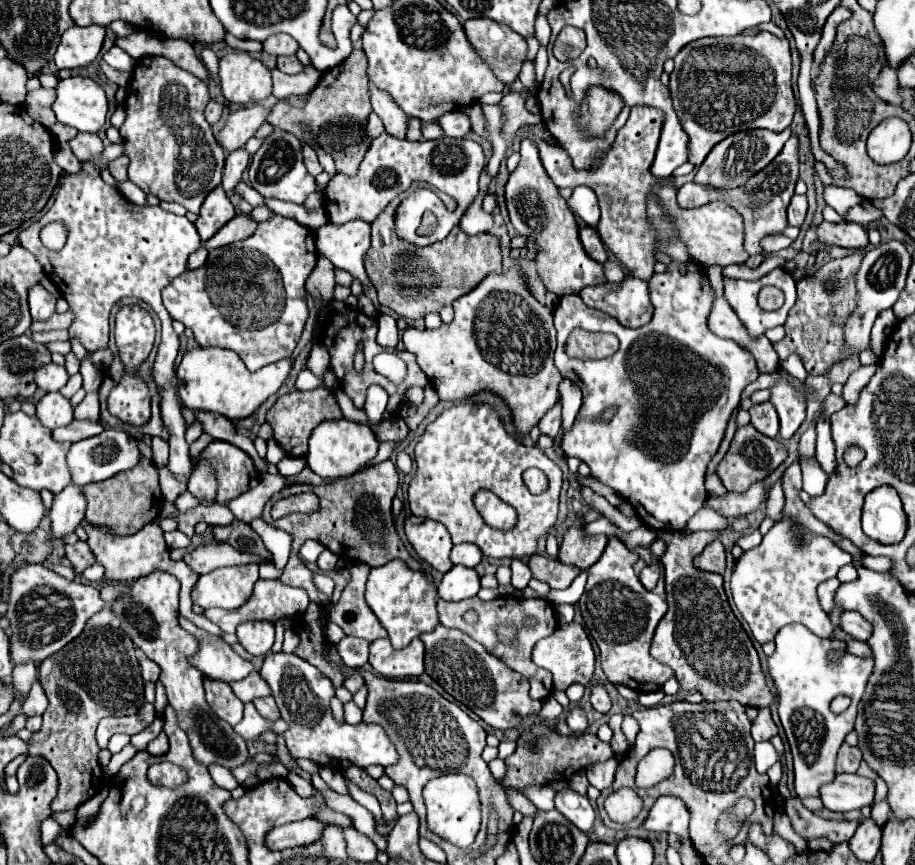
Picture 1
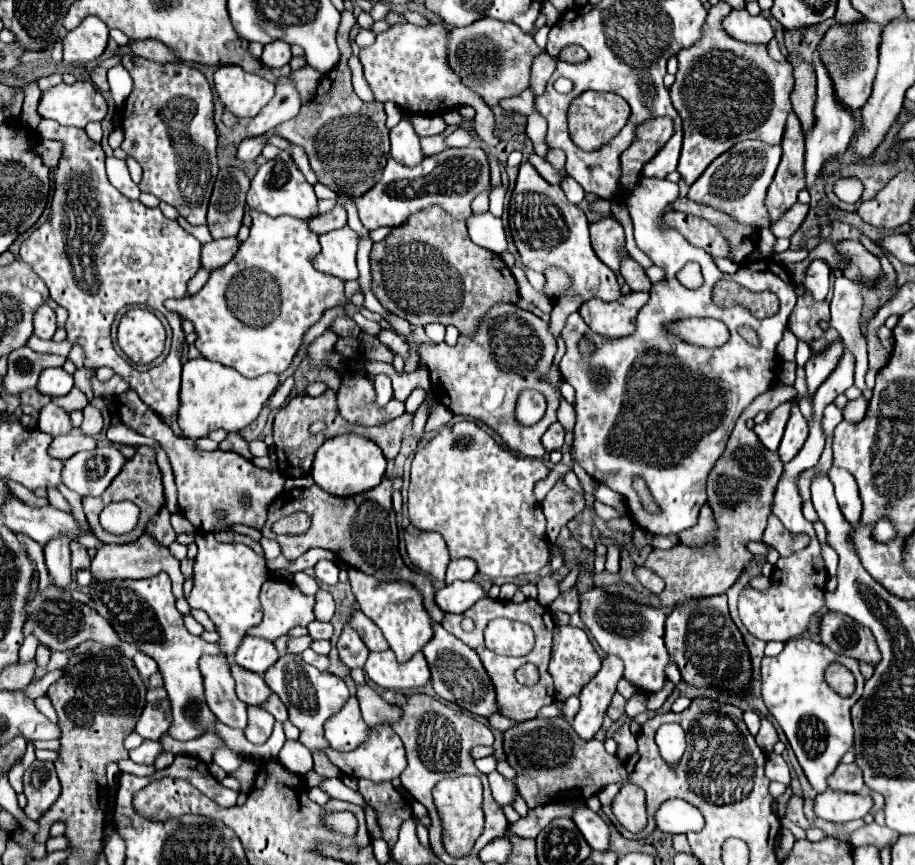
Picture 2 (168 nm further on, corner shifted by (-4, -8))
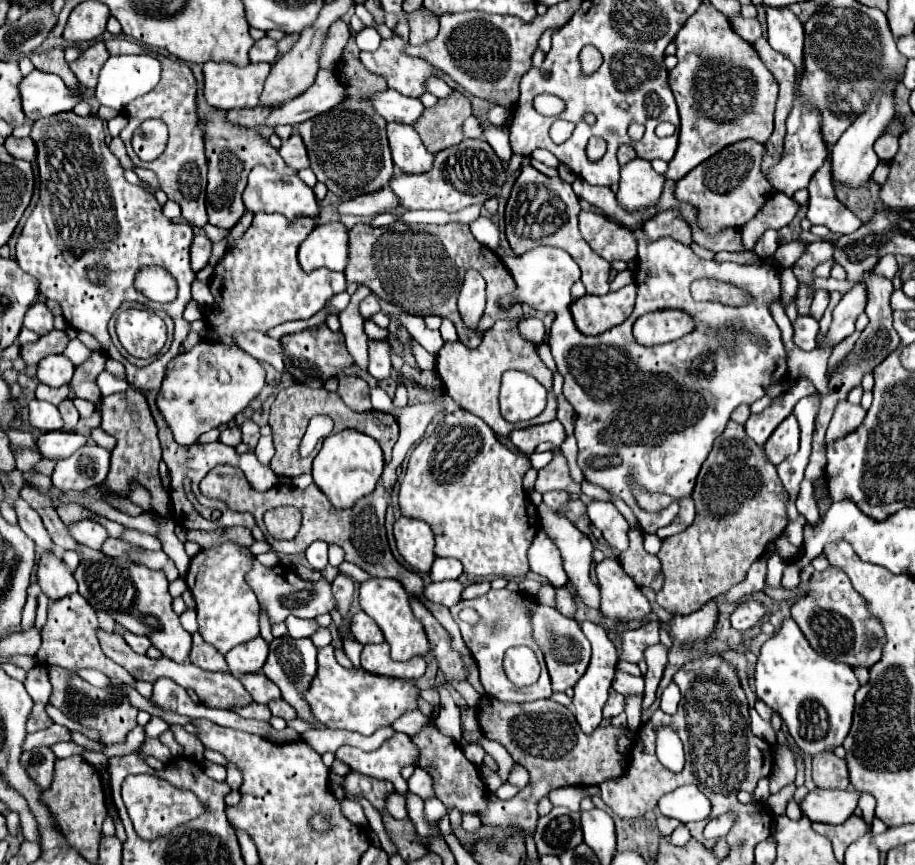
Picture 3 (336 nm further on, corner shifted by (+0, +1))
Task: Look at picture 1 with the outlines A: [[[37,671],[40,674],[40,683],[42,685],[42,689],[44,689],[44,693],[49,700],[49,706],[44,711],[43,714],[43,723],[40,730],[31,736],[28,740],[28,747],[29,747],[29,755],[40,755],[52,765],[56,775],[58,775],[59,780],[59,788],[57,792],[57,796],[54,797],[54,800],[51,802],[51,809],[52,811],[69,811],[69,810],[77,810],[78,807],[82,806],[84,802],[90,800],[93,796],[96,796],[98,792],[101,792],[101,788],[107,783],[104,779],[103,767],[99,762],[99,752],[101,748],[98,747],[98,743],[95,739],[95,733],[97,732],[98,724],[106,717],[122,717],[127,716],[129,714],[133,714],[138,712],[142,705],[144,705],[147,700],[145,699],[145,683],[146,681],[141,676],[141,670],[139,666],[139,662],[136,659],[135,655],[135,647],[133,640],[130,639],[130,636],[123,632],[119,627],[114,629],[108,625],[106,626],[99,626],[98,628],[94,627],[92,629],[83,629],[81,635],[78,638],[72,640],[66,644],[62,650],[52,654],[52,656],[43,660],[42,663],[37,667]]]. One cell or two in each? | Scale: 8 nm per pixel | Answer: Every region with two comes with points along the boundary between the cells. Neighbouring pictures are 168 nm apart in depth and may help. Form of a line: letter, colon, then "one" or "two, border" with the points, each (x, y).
A: one

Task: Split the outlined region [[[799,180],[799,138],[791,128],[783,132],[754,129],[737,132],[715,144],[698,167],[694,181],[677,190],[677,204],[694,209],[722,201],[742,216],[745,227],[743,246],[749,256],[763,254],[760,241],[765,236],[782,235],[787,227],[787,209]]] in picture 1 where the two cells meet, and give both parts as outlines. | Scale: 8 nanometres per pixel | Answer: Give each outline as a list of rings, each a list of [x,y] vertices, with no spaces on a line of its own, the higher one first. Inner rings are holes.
[[[786,128],[779,133],[766,129],[754,129],[727,136],[719,144],[715,144],[709,156],[706,156],[704,162],[698,167],[694,182],[719,189],[742,187],[751,176],[755,176],[780,154],[785,142],[790,138],[791,131],[791,128]]]
[[[791,131],[790,138],[773,162],[760,170],[755,176],[751,176],[742,187],[733,189],[711,188],[708,185],[689,181],[677,190],[677,204],[682,209],[694,209],[710,202],[722,201],[732,206],[742,216],[745,227],[743,246],[749,256],[763,254],[760,241],[765,236],[782,235],[787,227],[787,209],[792,195],[795,193],[795,185],[799,180],[799,138]]]

